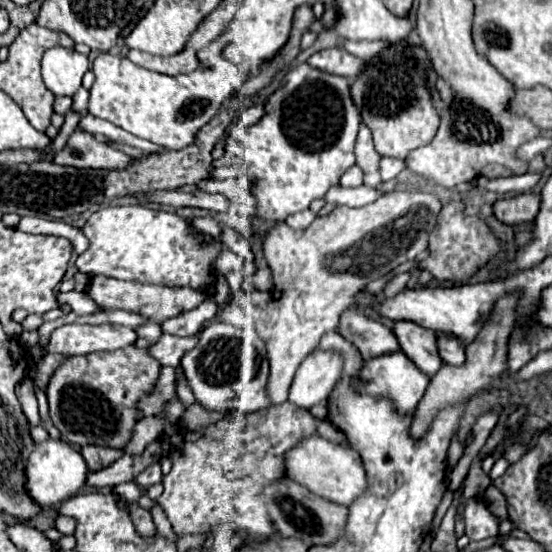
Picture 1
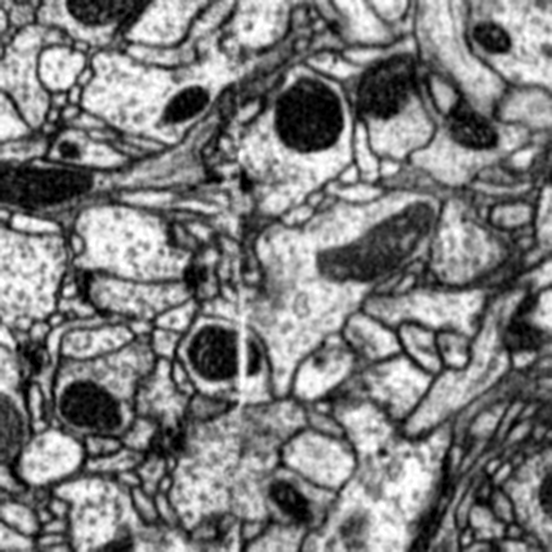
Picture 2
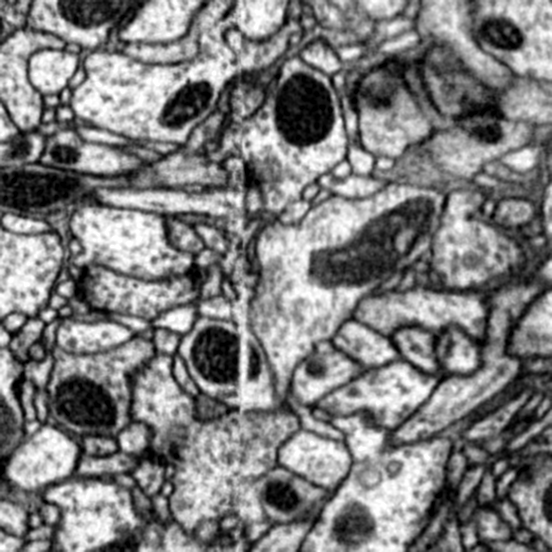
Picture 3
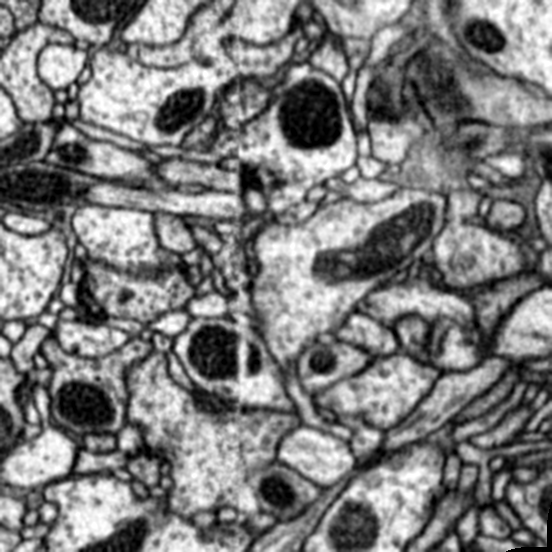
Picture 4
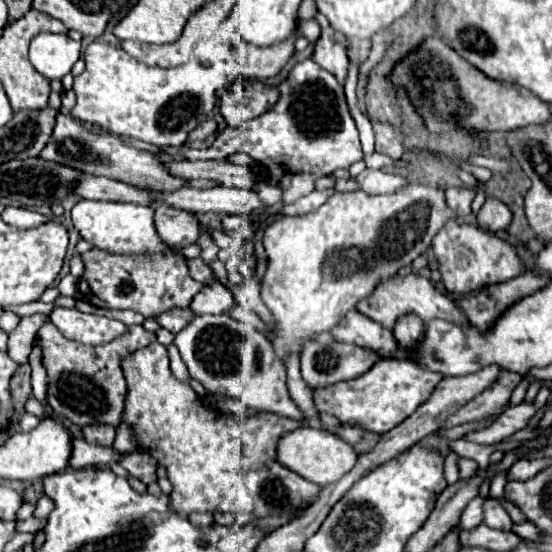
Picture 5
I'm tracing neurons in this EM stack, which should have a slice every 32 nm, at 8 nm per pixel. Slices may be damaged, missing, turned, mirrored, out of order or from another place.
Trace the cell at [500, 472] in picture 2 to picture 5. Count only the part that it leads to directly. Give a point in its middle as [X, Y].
[498, 482]

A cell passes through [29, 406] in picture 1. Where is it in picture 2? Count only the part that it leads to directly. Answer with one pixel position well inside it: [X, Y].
[35, 400]

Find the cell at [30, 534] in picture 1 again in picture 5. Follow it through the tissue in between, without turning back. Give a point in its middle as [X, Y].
[3, 502]

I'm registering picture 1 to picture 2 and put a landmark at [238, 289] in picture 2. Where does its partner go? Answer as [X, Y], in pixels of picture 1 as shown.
[246, 292]

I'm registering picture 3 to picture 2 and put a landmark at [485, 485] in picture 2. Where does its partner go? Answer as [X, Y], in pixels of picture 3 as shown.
[489, 487]

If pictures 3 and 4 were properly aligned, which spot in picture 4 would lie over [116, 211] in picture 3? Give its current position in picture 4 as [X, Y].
[116, 210]

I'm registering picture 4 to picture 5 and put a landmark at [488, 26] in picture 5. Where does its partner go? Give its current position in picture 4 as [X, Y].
[492, 20]

